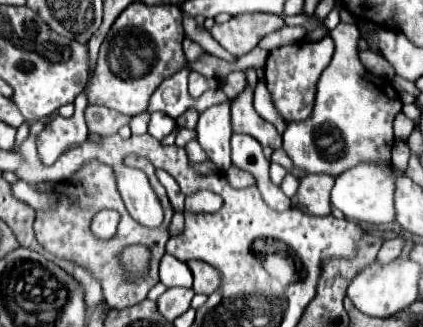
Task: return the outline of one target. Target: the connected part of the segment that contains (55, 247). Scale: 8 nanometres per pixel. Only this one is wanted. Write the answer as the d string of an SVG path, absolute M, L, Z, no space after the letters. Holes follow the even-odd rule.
M129 155L125 159L125 163L129 167L137 167L141 169L147 177L149 177L149 183L153 187L153 191L157 193L159 201L161 201L161 207L165 211L165 221L161 227L157 229L147 229L143 225L139 225L125 209L121 197L119 197L119 191L117 191L117 185L115 185L115 177L113 177L113 169L109 165L103 165L103 163L89 163L85 165L81 171L77 171L69 181L63 181L63 183L55 183L55 185L37 185L37 189L41 191L51 191L57 199L57 207L49 213L37 213L37 219L35 219L35 237L39 241L39 245L49 251L51 255L59 257L59 259L65 259L65 261L71 261L71 263L77 263L81 267L85 267L101 285L103 289L103 297L105 297L105 303L109 309L127 309L131 305L137 305L139 301L143 301L149 293L149 289L153 285L159 283L159 261L161 257L165 255L165 243L169 241L169 225L171 225L171 217L173 217L173 207L165 195L165 189L159 185L157 177L155 177L155 167L143 159L143 157L135 157L135 155ZM101 209L115 209L119 215L121 215L121 221L119 221L119 229L117 229L117 235L109 241L99 241L93 237L89 225L91 225L91 219L97 211ZM133 243L139 243L139 245L147 245L151 251L153 251L153 265L151 265L151 271L147 275L147 279L143 279L141 283L125 283L125 275L123 275L123 269L119 265L119 253L125 245L133 245Z

